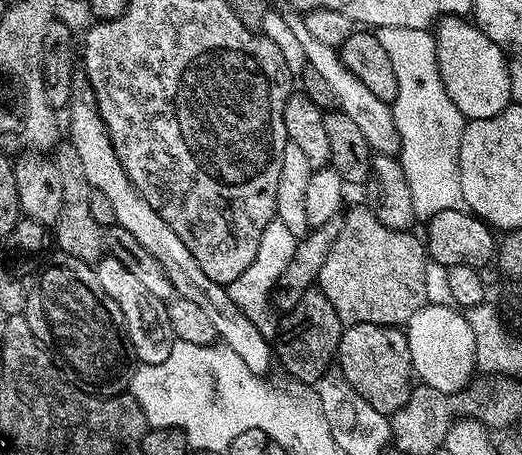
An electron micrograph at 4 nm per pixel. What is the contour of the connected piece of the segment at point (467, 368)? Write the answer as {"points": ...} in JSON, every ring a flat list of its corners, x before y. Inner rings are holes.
{"points":[[451,305,423,306,405,326,414,376,442,393,456,393,472,384,477,373,475,336,466,316],[473,376,473,377,471,377]]}

